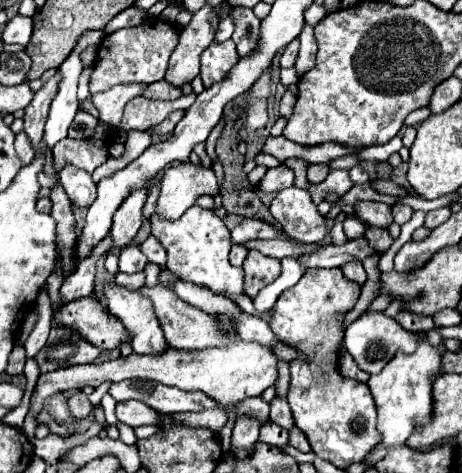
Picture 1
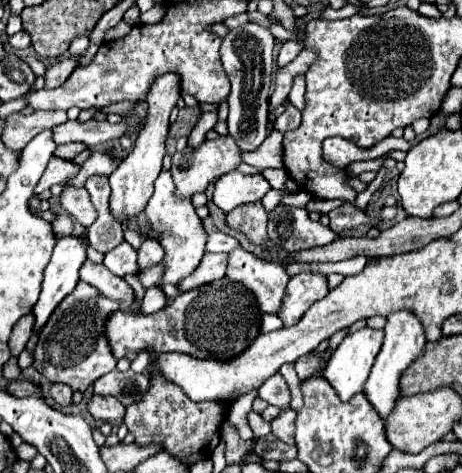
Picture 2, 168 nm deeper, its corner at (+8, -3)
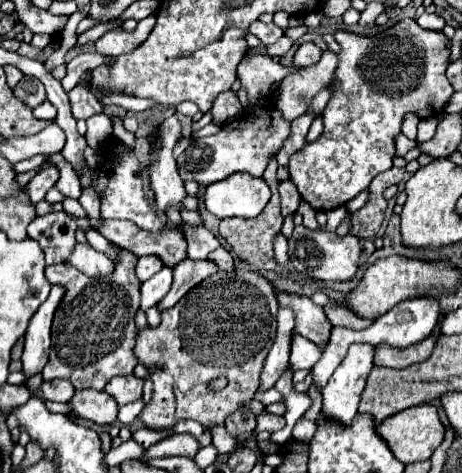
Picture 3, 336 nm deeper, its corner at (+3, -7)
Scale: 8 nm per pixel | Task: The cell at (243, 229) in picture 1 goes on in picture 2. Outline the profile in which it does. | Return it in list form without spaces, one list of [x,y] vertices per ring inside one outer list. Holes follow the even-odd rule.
[[[216,231],[216,233],[210,233],[208,235],[208,245],[206,245],[206,251],[210,251],[210,253],[220,253],[220,251],[232,251],[232,249],[236,249],[240,243],[238,243],[238,239],[234,239],[232,235],[226,235],[226,233],[220,233],[220,231]]]

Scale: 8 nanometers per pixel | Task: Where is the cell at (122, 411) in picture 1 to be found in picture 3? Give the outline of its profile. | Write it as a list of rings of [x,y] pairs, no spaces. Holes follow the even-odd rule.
[[[75,391],[69,401],[69,417],[89,419],[97,425],[113,425],[117,419],[117,401],[105,391]]]

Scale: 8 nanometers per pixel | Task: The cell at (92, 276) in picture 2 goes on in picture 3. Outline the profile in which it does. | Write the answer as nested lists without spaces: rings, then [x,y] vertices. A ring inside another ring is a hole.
[[[77,243],[69,257],[69,263],[89,277],[109,275],[113,271],[113,261],[105,253],[95,251],[89,243]]]

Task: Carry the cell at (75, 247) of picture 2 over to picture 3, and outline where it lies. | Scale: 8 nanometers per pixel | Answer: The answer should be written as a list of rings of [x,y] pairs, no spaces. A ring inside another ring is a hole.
[[[51,287],[47,301],[37,309],[37,313],[29,321],[29,329],[25,333],[25,349],[21,357],[25,379],[41,373],[47,363],[51,347],[51,321],[63,293],[65,291],[61,287]]]

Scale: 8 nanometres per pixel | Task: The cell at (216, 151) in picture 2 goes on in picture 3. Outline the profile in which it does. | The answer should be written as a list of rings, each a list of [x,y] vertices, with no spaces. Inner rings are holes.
[[[269,101],[265,107],[257,107],[257,111],[245,111],[241,119],[233,119],[219,129],[219,133],[203,139],[195,139],[179,157],[177,167],[181,179],[191,179],[203,185],[221,181],[237,171],[245,171],[253,177],[261,177],[269,159],[277,155],[283,143],[291,135],[291,121],[281,117],[281,111]]]

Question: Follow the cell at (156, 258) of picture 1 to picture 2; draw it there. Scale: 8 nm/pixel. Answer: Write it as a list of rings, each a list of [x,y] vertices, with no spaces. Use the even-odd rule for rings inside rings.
[[[146,237],[138,249],[138,265],[140,269],[148,269],[152,265],[158,265],[160,259],[164,257],[164,249],[160,247],[160,243],[156,239],[150,239]]]

